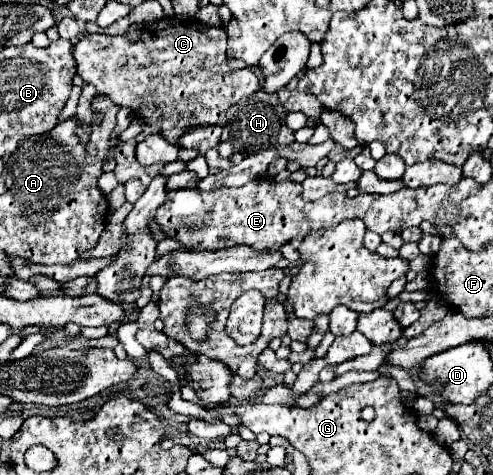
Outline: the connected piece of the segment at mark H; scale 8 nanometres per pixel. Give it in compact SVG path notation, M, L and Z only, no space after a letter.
M257 91L249 99L229 109L227 113L229 123L223 127L221 141L231 143L235 151L247 151L247 153L261 151L261 149L273 149L273 147L277 149L287 147L295 139L293 139L293 131L285 125L285 117L287 117L287 111L281 107L277 95L267 95L263 91Z

